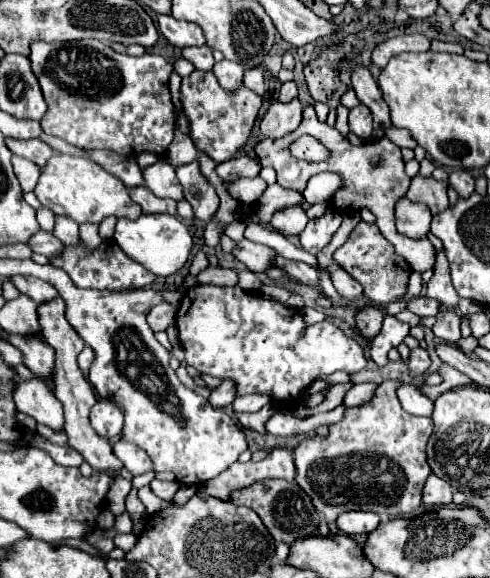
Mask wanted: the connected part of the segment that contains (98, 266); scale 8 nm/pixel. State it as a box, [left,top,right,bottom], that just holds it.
[51,240,155,290]

